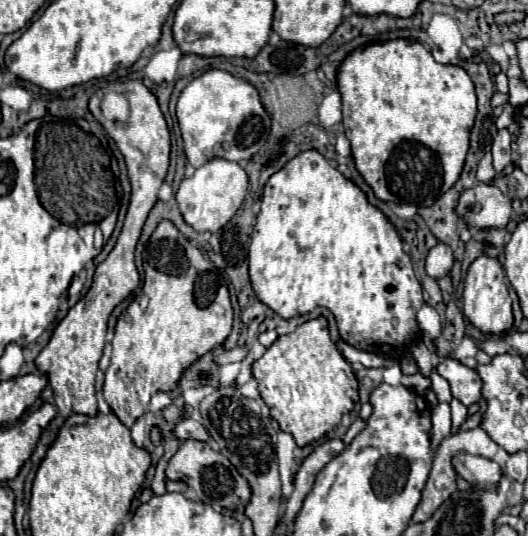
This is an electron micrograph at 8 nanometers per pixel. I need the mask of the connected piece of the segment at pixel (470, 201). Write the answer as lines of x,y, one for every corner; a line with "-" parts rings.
476,184
474,188
462,192
456,212
468,226
482,230
506,228
512,214
512,200
504,196
496,186

